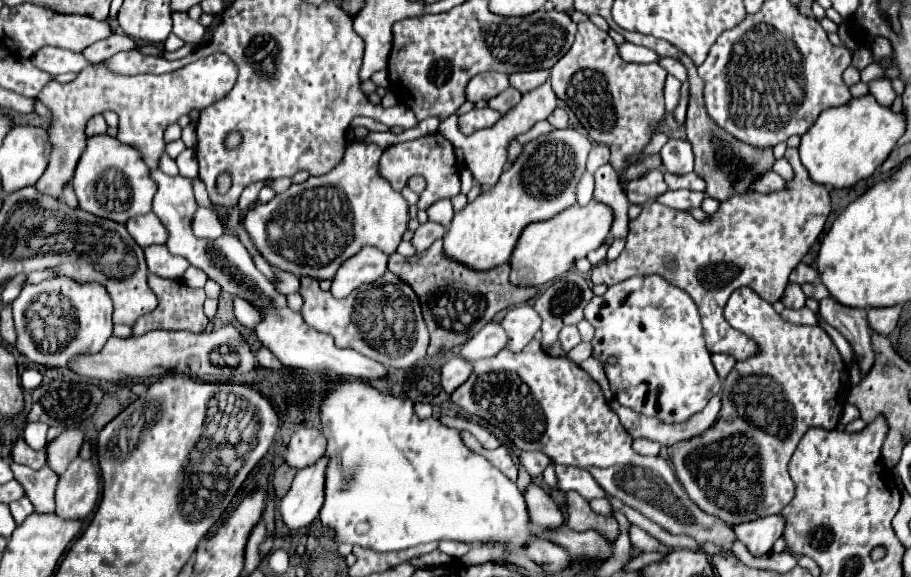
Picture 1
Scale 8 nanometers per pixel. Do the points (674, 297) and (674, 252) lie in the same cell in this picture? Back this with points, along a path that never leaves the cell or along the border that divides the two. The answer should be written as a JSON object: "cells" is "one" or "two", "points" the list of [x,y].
{"cells":"two","points":[[620,282],[628,280],[633,276],[658,274],[671,282],[671,284],[676,284],[681,290],[687,292],[697,305],[701,315],[706,342]]}

